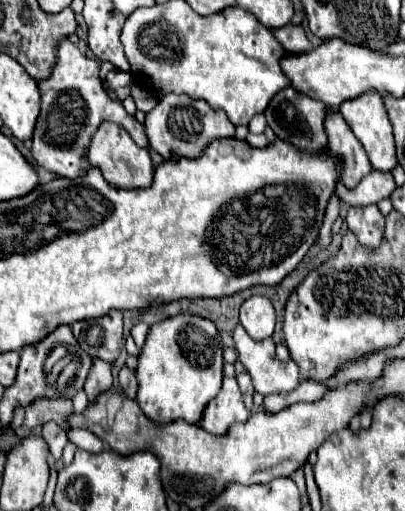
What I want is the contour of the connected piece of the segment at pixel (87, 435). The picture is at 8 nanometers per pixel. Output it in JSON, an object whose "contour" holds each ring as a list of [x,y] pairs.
{"contour":[[[85,428],[69,430],[67,440],[71,444],[75,444],[79,450],[87,450],[87,452],[93,452],[93,454],[97,454],[97,450],[103,450],[103,442],[93,432],[89,432]]]}

